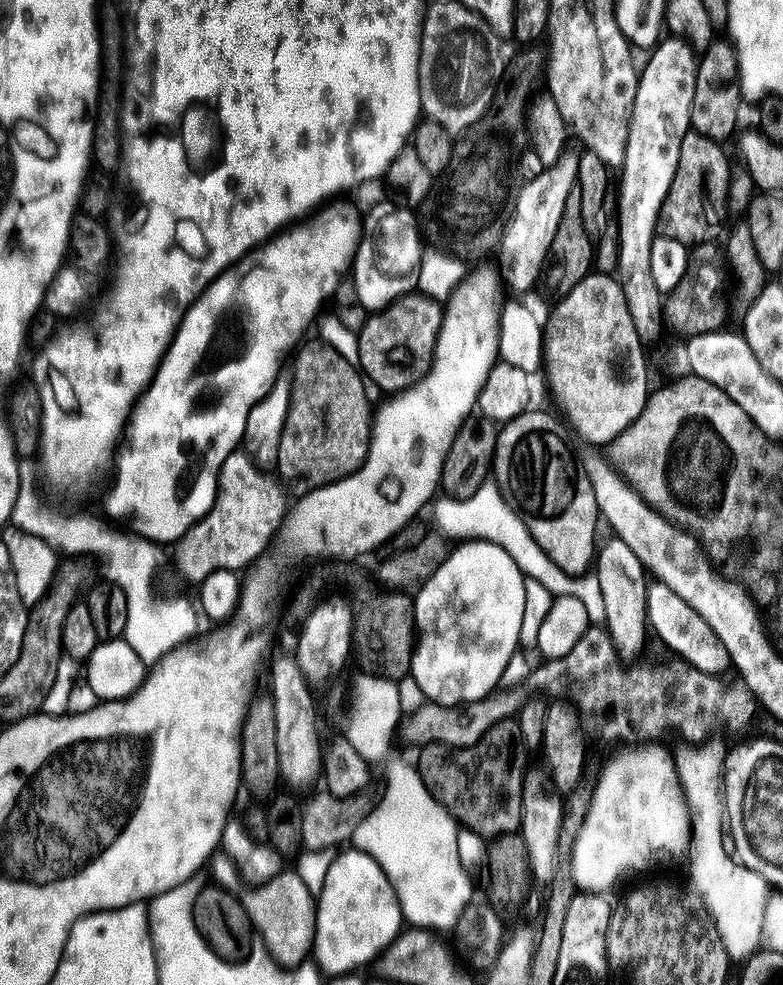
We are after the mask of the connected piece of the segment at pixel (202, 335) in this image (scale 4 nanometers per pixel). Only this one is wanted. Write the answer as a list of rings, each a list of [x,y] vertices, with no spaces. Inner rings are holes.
[[[317,211],[307,222],[297,223],[295,226],[265,240],[259,248],[252,249],[237,264],[233,264],[222,275],[217,276],[209,284],[208,289],[188,307],[187,314],[182,318],[178,330],[172,336],[172,345],[168,348],[168,353],[160,360],[156,372],[152,375],[152,381],[144,389],[144,395],[140,397],[131,413],[130,427],[123,433],[122,443],[114,456],[116,477],[113,478],[112,489],[109,490],[108,497],[104,500],[104,508],[110,515],[133,516],[136,519],[134,532],[137,537],[151,540],[160,546],[165,546],[164,544],[168,543],[171,545],[185,536],[202,517],[207,516],[208,511],[216,503],[216,483],[218,482],[218,474],[222,470],[222,462],[226,462],[229,454],[241,447],[246,430],[246,414],[250,414],[253,406],[274,386],[274,382],[281,375],[280,363],[283,362],[284,355],[288,351],[291,353],[301,343],[302,337],[300,335],[311,324],[313,327],[314,321],[321,315],[324,299],[327,296],[329,299],[335,293],[340,281],[345,279],[352,258],[356,254],[356,248],[360,245],[361,217],[359,215],[356,217],[352,212],[319,212]]]

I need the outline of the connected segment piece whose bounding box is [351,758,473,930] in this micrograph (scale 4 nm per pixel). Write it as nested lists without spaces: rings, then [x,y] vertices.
[[[394,758],[386,764],[386,788],[371,805],[371,812],[362,818],[351,838],[355,851],[370,854],[390,878],[400,903],[400,915],[409,925],[425,930],[455,929],[465,908],[473,899],[469,871],[458,858],[458,825],[450,813],[437,802],[422,782],[415,765]]]

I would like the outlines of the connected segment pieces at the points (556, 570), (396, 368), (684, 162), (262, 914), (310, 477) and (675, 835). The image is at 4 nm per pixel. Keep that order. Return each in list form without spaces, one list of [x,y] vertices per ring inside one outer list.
[[[485,482],[481,488],[474,490],[470,498],[465,500],[455,500],[453,496],[437,499],[431,505],[431,512],[433,518],[436,519],[437,526],[441,528],[437,529],[453,541],[477,539],[490,542],[494,546],[502,546],[502,550],[506,550],[506,554],[514,558],[522,575],[534,582],[542,582],[542,586],[546,586],[546,590],[550,590],[553,597],[571,595],[575,591],[573,577],[563,572],[542,550],[542,546],[534,542],[530,530],[524,524],[524,517],[508,505],[508,501],[504,499],[504,495],[501,494],[495,482]]]
[[[421,294],[399,296],[393,304],[371,313],[358,333],[359,367],[363,375],[388,394],[395,394],[421,380],[432,364],[443,318],[441,305]]]
[[[691,130],[682,138],[678,170],[674,170],[674,182],[670,182],[658,225],[659,231],[667,239],[695,246],[715,238],[724,220],[724,207],[728,204],[728,183],[732,180],[728,156],[720,148],[723,147],[717,141]]]
[[[282,870],[266,883],[244,891],[240,896],[241,906],[272,960],[287,969],[305,963],[315,945],[316,898],[301,876],[292,870]]]
[[[304,342],[295,356],[290,373],[292,393],[274,468],[280,471],[279,479],[289,489],[303,494],[341,480],[363,466],[374,412],[361,373],[338,350],[323,342]]]
[[[640,742],[635,746],[626,746],[623,748],[626,749],[618,753],[617,756],[601,770],[596,789],[592,792],[592,801],[587,801],[587,812],[572,850],[573,880],[578,886],[586,886],[587,891],[590,892],[611,893],[611,888],[614,887],[619,880],[624,880],[627,876],[634,875],[635,872],[644,872],[651,864],[668,864],[671,860],[678,860],[683,856],[684,851],[686,851],[687,848],[689,851],[690,848],[690,809],[687,805],[687,801],[684,799],[682,777],[681,773],[678,771],[677,761],[673,758],[673,755],[670,756],[667,750],[660,745],[660,742]]]

